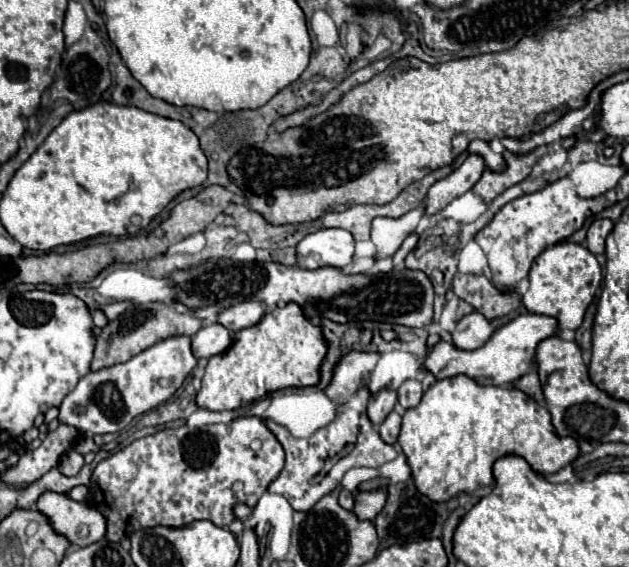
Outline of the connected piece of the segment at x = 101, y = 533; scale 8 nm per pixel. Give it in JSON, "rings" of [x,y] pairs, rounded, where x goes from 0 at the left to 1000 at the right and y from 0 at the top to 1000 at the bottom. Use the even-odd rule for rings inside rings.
{"rings":[[[68,869],[59,884],[59,901],[75,908],[84,937],[91,944],[100,944],[113,961],[122,961],[122,965],[138,965],[145,958],[154,958],[167,947],[167,912],[145,891],[138,887],[122,887],[116,880],[110,880],[107,873],[97,873],[97,869]]]}

